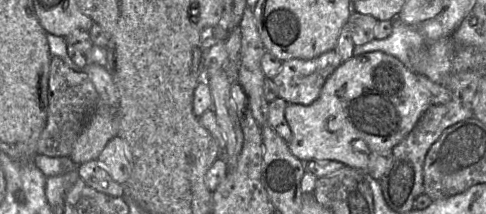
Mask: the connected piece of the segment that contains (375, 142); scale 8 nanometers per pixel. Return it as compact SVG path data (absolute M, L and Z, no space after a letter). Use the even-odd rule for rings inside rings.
M381 51L367 52L359 56L343 61L335 71L325 81L320 95L312 104L287 104L285 108L285 118L290 127L292 138L288 143L288 147L292 154L306 163L308 161L338 161L344 166L366 171L373 159L380 153L387 150L392 150L398 143L400 143L414 128L422 114L430 107L431 101L428 92L422 87L418 81L418 75L408 69L396 57L386 54Z

